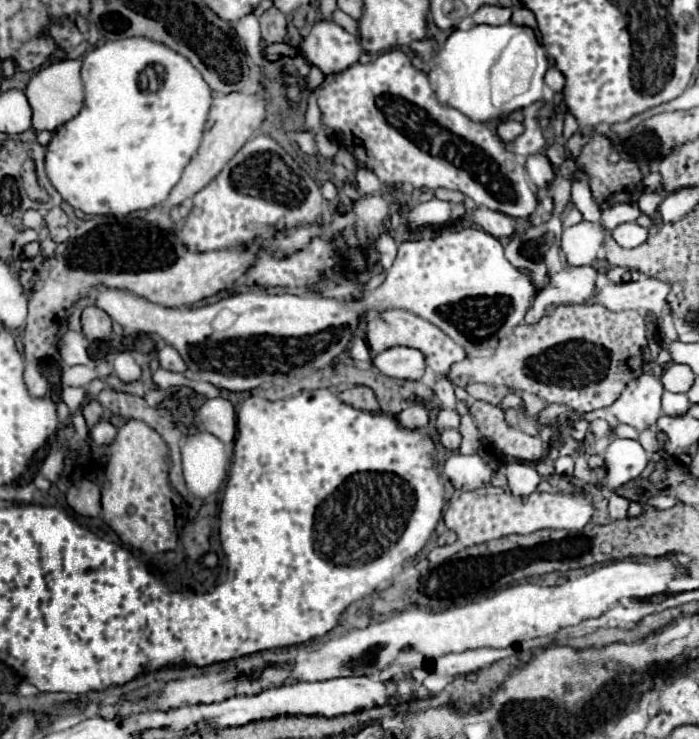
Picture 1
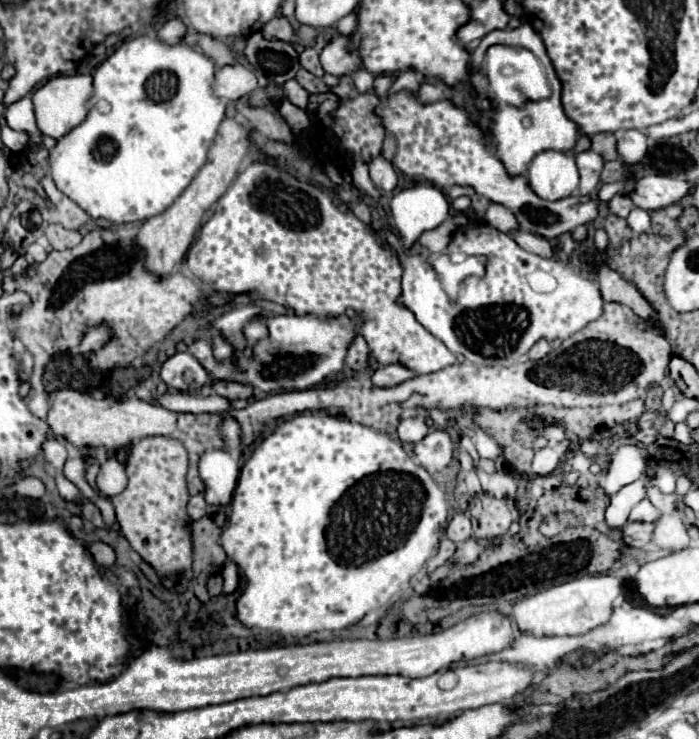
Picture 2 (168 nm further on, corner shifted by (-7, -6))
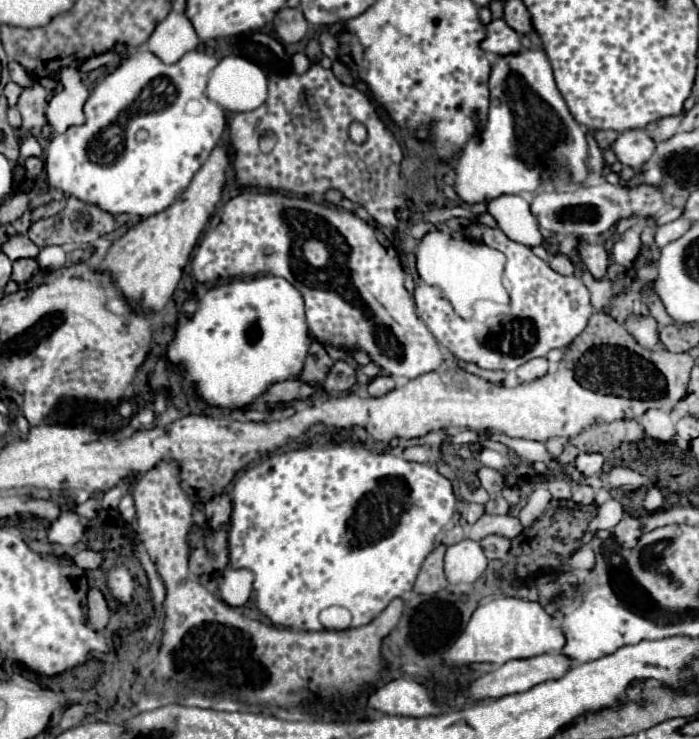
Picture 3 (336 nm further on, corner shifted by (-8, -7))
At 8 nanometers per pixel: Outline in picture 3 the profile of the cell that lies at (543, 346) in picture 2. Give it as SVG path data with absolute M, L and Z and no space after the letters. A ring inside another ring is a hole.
M532 358L516 370L516 376L518 376L518 382L528 382L528 380L536 380L536 378L544 376L546 372L548 372L548 360Z

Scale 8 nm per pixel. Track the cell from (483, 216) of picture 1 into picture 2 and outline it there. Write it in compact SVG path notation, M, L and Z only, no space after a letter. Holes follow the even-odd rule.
M517 231L517 233L513 233L513 239L515 239L517 245L523 247L525 251L531 251L531 253L541 255L541 257L545 257L545 259L555 257L555 249L553 249L553 245L551 245L547 239L539 237L539 235L525 233L525 231Z

